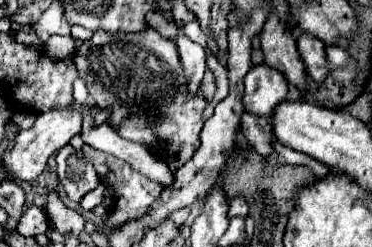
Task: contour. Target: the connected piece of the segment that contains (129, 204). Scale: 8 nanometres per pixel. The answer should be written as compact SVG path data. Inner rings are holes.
M83 145L81 151L93 163L95 171L101 177L101 183L105 183L107 187L111 187L115 191L115 209L113 209L113 213L107 219L107 227L117 227L117 225L121 225L125 221L143 217L147 213L147 207L161 195L161 191L164 189L163 185L152 179L147 179L143 175L139 175L137 171L133 171L133 167L129 163L119 161L117 157L107 155L107 153L101 153L97 149L91 149L89 145Z

